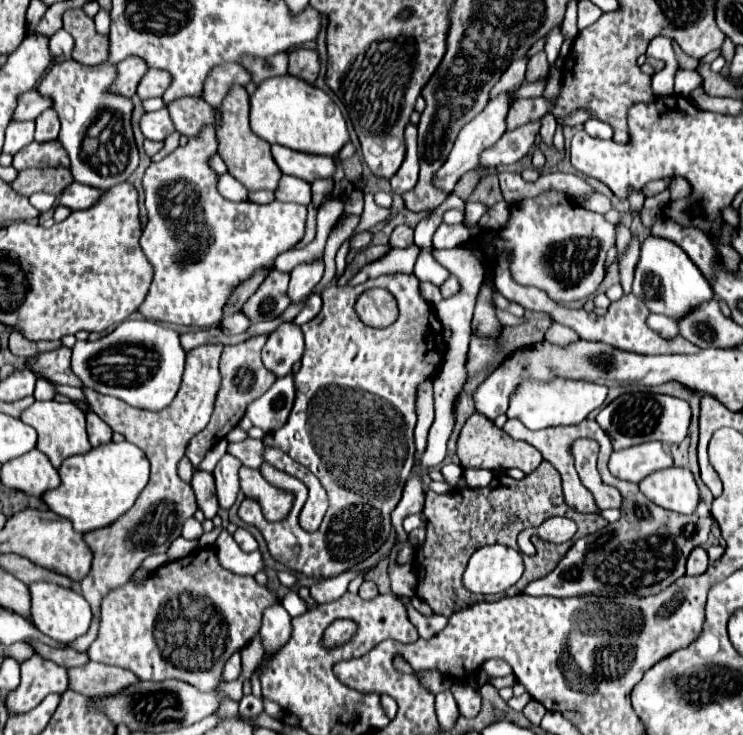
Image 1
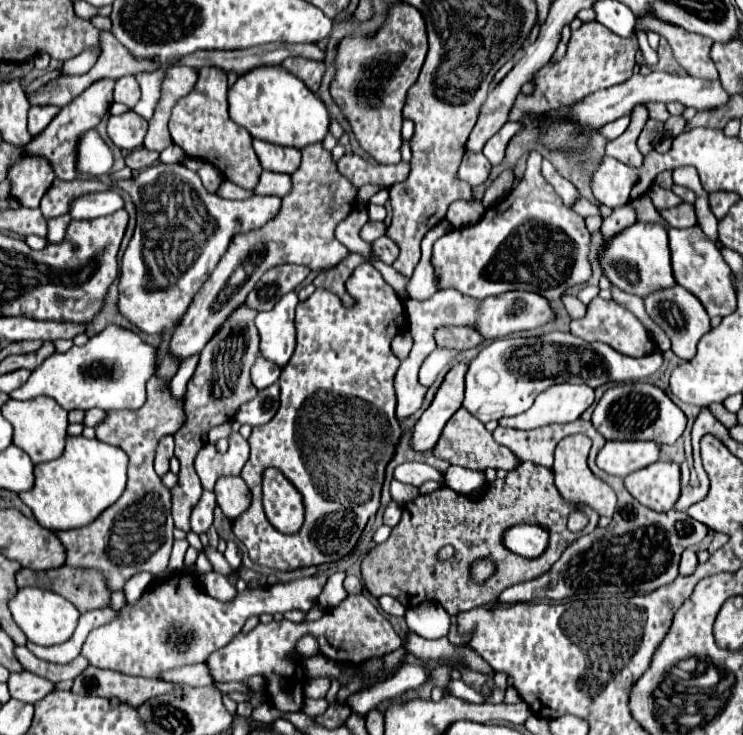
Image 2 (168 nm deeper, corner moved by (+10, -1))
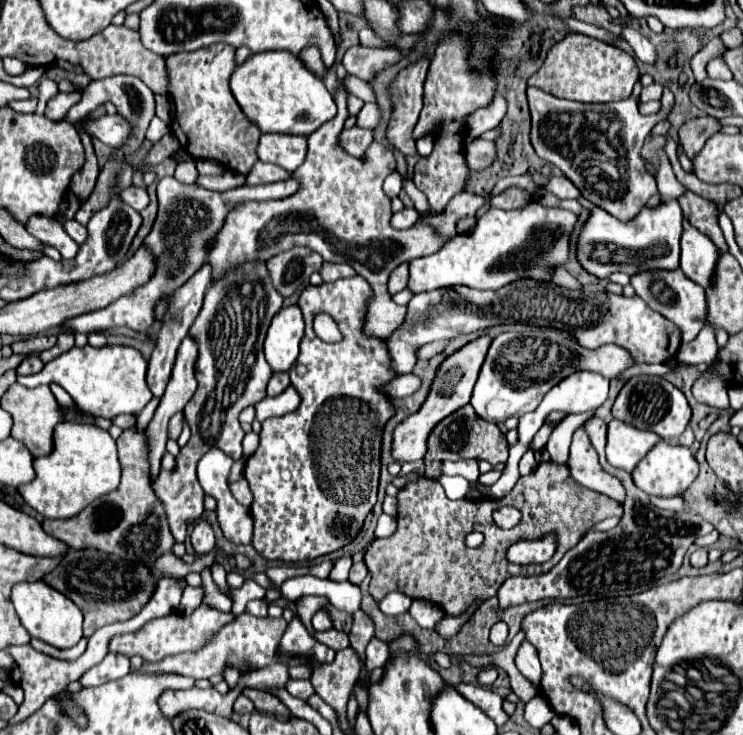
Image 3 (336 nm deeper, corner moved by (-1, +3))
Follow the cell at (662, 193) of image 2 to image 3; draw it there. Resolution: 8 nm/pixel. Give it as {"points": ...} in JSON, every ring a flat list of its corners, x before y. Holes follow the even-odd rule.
{"points":[[687,191,685,197,681,195,679,203,681,203,683,213,689,219,689,223,693,227,697,227,703,235,711,237,711,241,715,241,717,249,721,253,725,253,727,243,725,243,721,227,717,225,717,209,715,209,715,205,709,199,703,199,703,197,699,197,699,195,691,193,691,191]]}

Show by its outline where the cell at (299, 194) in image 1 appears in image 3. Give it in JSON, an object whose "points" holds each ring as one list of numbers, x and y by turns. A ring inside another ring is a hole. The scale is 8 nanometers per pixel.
{"points":[[255,161,255,165,251,167,251,171,245,175,245,183,247,185,263,185,263,183,275,183,275,181,283,181,287,179,289,173,277,165,271,163,263,163,263,161]]}

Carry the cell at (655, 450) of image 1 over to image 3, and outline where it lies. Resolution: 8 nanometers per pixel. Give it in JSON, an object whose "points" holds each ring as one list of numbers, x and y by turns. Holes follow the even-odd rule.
{"points":[[613,419,607,423,607,461,613,467,633,471,657,441,659,437,655,433,635,429,623,421]]}

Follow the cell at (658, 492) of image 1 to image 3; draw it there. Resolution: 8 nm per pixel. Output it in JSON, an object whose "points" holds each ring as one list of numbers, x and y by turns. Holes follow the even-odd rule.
{"points":[[659,441,659,445,655,445,655,449,651,449,651,453,647,453,647,457,643,457,643,461,639,461,639,465,633,469,633,481,635,485,645,491,647,495,655,495,655,497,675,497,681,495,697,477,699,473,699,463,693,457,691,449,681,447,681,445,669,445,667,441]]}

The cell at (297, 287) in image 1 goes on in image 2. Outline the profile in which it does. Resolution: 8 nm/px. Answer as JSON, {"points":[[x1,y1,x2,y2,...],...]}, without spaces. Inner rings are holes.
{"points":[[296,291,286,293,272,311,262,311,256,315,256,327,260,331,260,353,284,367,294,353,296,329,294,329,294,309,298,305]]}

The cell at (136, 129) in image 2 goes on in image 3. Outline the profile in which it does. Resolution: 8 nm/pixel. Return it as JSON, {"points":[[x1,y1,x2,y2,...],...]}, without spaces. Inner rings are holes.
{"points":[[103,115,97,119,85,119,83,121,83,129,89,137,95,137,111,147,119,147,123,145,129,135,131,135,131,127,127,125,127,121,119,115]]}

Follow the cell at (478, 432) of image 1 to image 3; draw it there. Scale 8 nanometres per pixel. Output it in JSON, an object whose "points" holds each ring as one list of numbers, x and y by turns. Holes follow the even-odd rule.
{"points":[[465,405,463,409,457,409,457,413,451,413,451,417,445,417,435,425,435,431,431,431,431,437,427,439,427,453,425,459,429,461,455,461,455,459,477,459,477,461,489,461,491,465,499,465,507,461,509,443,505,439,505,433,497,427,497,423,483,421,471,405]]}

